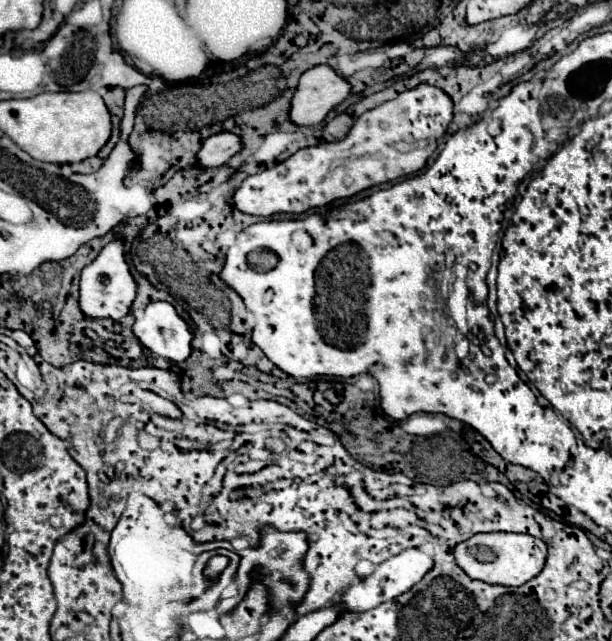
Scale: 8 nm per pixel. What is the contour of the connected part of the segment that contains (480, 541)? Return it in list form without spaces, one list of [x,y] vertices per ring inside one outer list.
[[[476,533],[454,547],[454,559],[472,579],[518,587],[542,571],[546,561],[546,543],[526,533]]]

